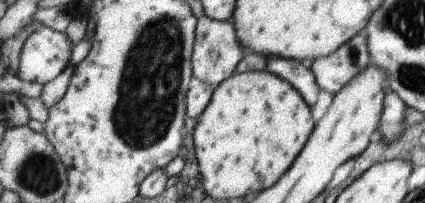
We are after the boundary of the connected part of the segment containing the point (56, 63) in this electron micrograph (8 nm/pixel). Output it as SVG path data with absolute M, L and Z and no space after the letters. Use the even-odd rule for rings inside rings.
M39 27L24 42L16 75L30 83L53 82L72 63L74 46L65 32Z

